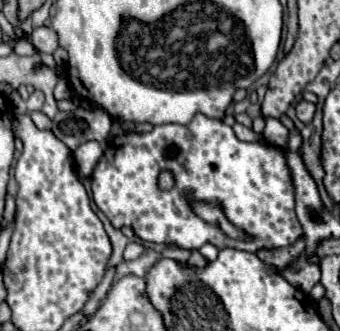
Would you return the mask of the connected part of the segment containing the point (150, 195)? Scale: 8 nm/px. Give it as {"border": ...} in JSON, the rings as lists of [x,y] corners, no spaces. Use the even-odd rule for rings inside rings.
{"border":[[[196,114],[194,120],[184,126],[164,124],[154,126],[154,130],[150,132],[128,132],[124,136],[114,138],[92,172],[92,198],[116,228],[132,228],[142,240],[154,244],[166,242],[176,244],[180,248],[198,250],[202,244],[210,242],[218,250],[236,248],[246,252],[258,252],[292,246],[302,236],[300,222],[294,214],[294,182],[290,176],[290,168],[286,164],[286,152],[268,142],[242,142],[234,136],[234,130],[226,126],[222,120],[212,120],[200,114]],[[164,170],[168,170],[174,178],[174,186],[170,190],[158,186],[158,174]],[[188,192],[194,198],[220,200],[226,216],[236,226],[250,232],[254,240],[232,240],[216,224],[208,224],[202,218],[198,218],[184,200]]]}

